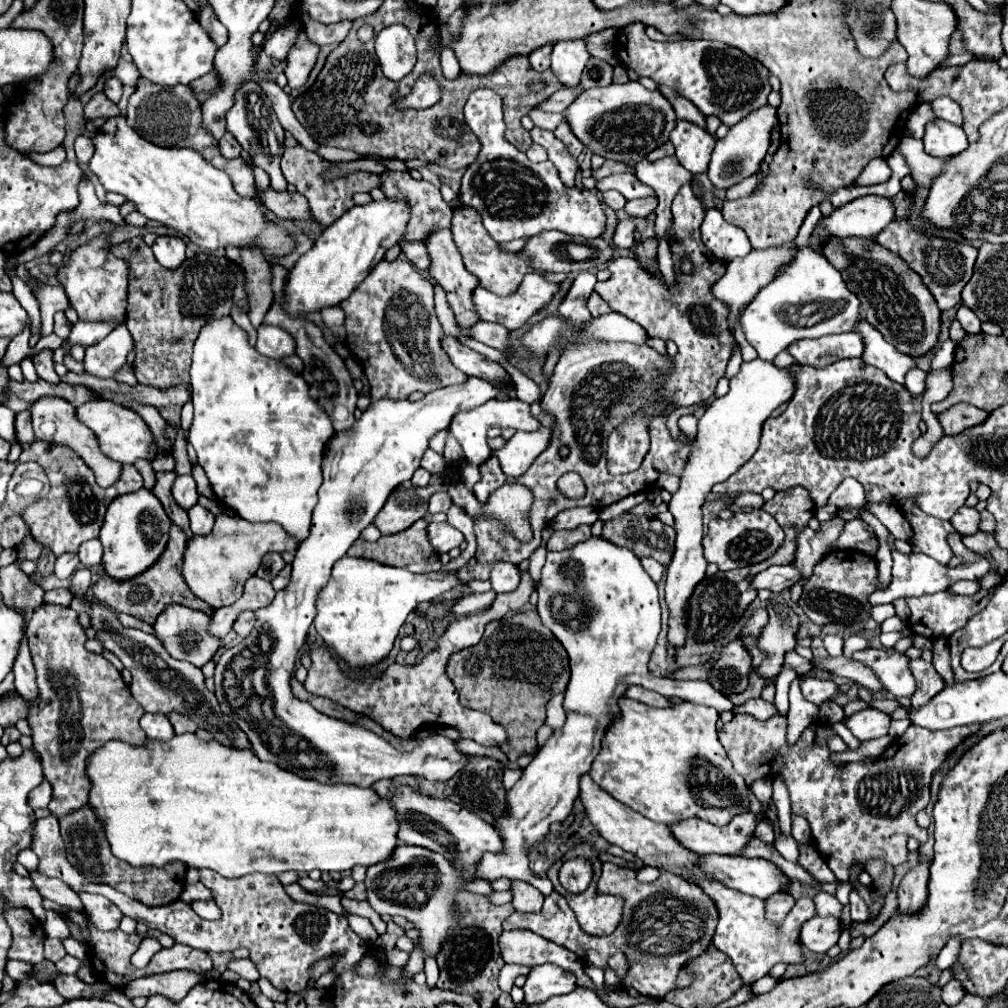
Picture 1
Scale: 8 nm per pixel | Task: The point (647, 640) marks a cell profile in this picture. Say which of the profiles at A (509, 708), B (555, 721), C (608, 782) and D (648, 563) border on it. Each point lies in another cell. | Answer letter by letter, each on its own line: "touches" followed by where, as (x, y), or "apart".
A: touches (559, 642)
B: touches (564, 713)
C: touches (605, 731)
D: touches (646, 572)

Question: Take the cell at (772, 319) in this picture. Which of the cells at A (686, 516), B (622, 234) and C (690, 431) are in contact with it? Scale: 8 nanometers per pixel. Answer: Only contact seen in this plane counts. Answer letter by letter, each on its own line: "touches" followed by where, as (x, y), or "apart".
A: touches (765, 359)
B: apart
C: apart

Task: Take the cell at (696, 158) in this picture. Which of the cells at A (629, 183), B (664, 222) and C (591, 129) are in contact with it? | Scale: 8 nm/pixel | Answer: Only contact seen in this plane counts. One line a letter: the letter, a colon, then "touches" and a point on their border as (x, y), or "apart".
A: apart
B: touches (683, 165)
C: touches (673, 129)

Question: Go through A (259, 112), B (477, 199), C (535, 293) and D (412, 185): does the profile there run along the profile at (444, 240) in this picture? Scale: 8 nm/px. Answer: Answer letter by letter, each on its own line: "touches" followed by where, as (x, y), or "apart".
A: apart
B: apart
C: touches (474, 304)
D: touches (437, 230)

